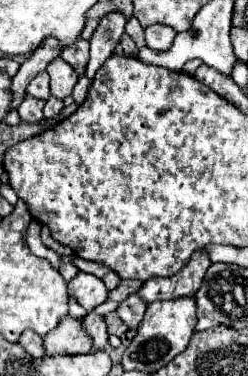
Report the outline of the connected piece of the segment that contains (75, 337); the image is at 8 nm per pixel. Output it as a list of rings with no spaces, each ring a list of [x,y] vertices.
[[[64,316],[56,330],[44,338],[44,350],[48,356],[54,354],[88,354],[92,350],[92,338],[86,334],[82,320]]]

